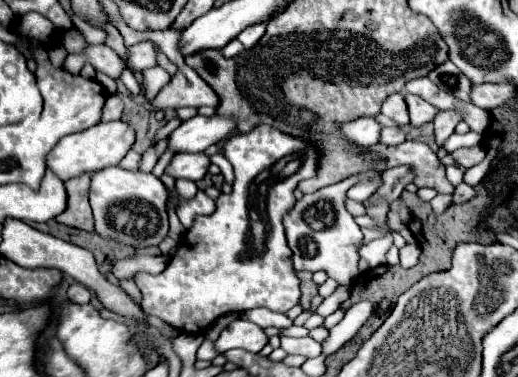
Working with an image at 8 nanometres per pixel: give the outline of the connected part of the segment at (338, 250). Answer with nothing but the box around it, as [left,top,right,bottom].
[284,170,380,284]

